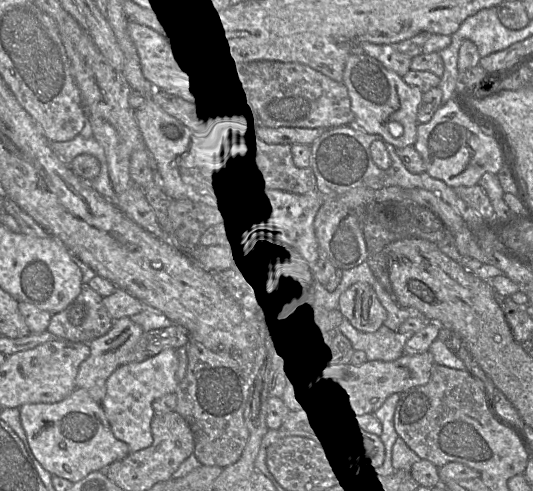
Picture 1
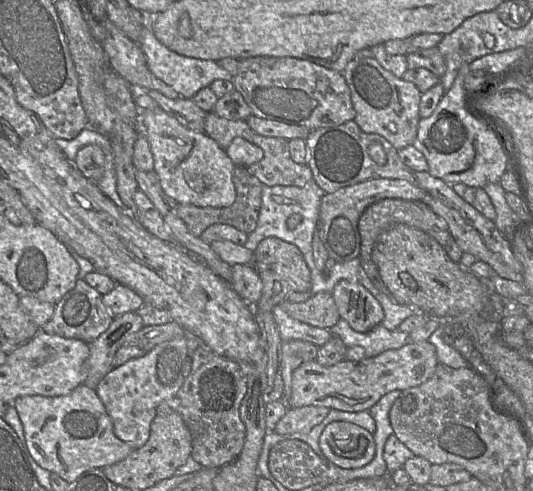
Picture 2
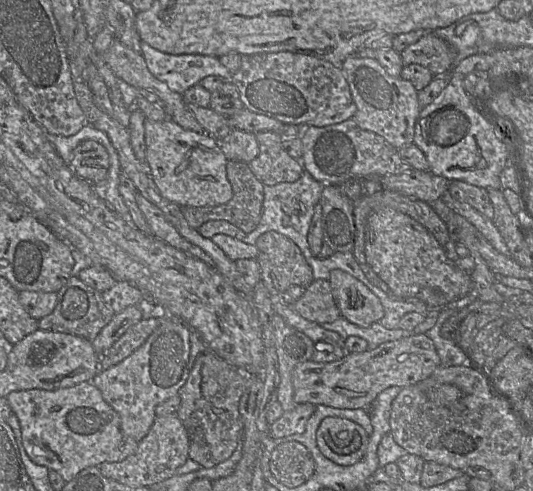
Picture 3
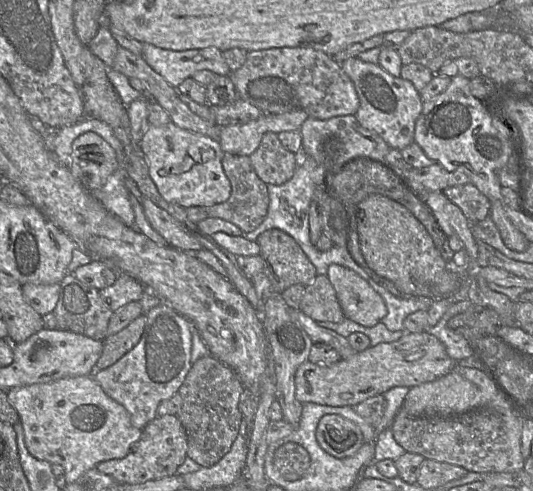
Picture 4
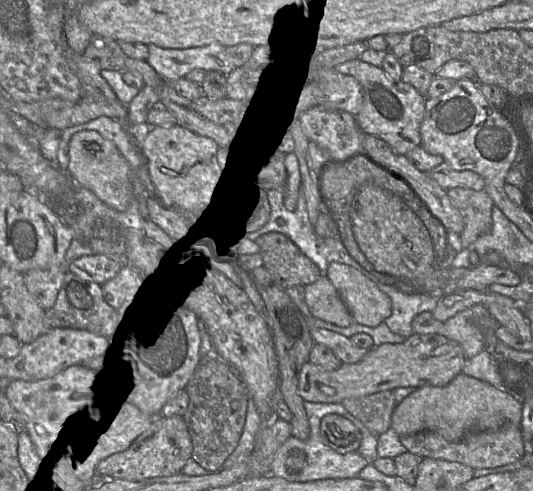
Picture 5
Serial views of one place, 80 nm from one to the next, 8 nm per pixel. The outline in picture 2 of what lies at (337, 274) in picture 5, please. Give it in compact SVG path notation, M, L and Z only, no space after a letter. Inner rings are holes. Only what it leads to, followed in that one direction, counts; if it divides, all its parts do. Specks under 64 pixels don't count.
M340 280L332 291L340 318L346 320L350 327L357 332L368 332L381 324L384 319L384 310L379 301L361 284Z

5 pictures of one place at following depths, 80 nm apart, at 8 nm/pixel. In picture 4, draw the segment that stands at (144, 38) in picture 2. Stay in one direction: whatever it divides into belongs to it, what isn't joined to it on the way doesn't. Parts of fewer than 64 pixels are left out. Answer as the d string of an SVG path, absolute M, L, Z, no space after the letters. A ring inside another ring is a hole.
M143 43L142 57L175 88L197 71L210 70L221 76L231 73L222 51L216 47L173 51Z

